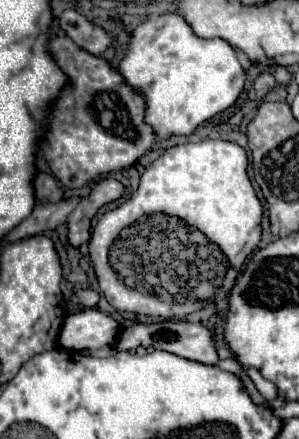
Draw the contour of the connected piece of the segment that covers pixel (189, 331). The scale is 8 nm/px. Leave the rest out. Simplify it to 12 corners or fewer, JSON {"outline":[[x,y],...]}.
{"outline":[[198,322],[132,324],[118,350],[152,346],[202,364],[218,362],[212,330]]}

